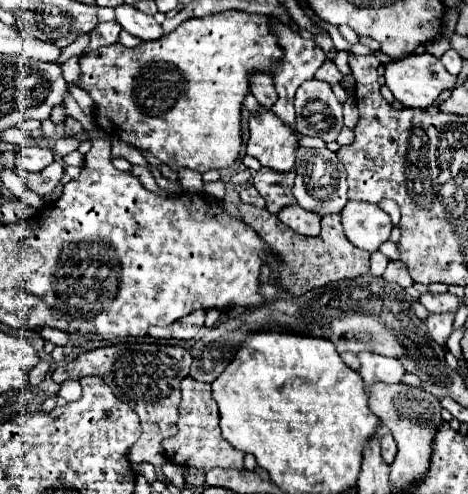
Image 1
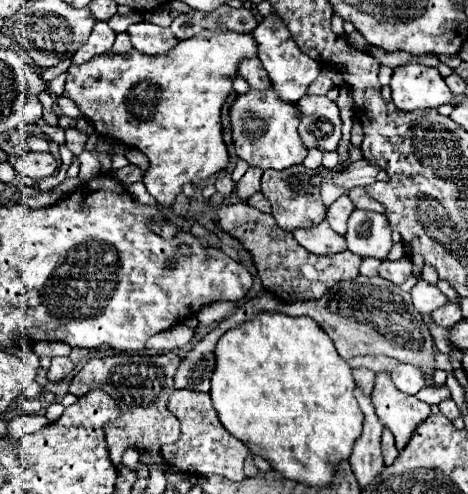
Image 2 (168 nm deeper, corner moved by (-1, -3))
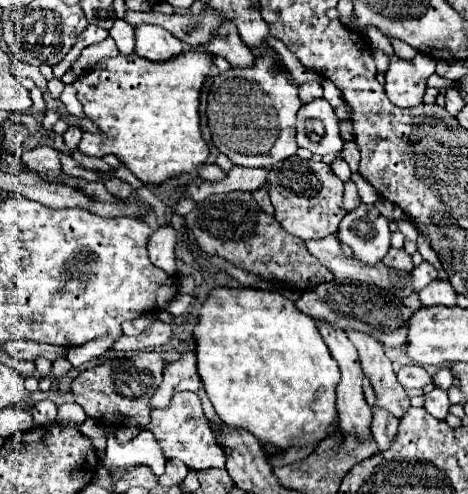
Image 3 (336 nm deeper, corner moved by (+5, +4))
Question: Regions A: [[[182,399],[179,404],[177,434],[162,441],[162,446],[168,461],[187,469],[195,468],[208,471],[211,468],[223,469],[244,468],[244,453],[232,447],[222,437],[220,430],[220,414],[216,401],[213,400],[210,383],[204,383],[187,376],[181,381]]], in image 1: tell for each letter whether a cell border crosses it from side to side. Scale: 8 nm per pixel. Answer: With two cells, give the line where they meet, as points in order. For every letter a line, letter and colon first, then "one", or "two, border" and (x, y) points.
A: one

